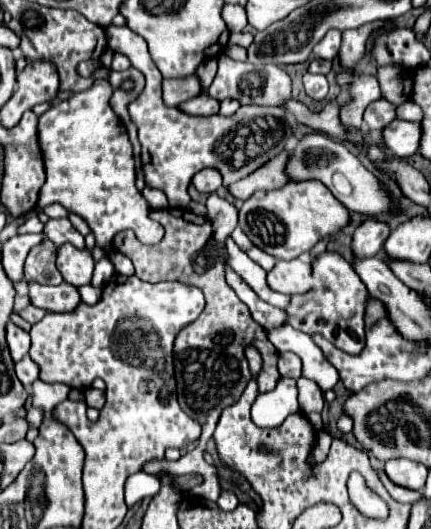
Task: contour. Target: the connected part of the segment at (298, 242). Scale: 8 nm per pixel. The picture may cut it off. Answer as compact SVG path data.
M318 180L288 182L274 192L254 192L238 212L238 225L264 252L278 260L292 260L306 254L326 236L334 236L348 224L348 210Z

